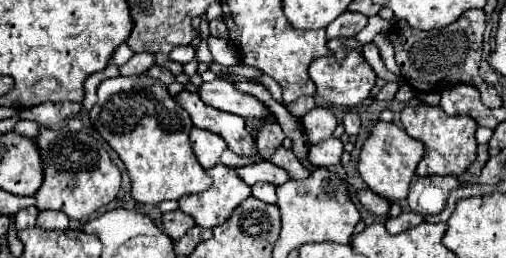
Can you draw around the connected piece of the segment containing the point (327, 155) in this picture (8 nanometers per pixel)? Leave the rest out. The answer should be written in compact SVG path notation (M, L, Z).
M336 137L324 139L322 143L310 147L310 151L308 151L308 159L316 167L338 165L340 163L340 155L342 155L342 141L336 139Z

